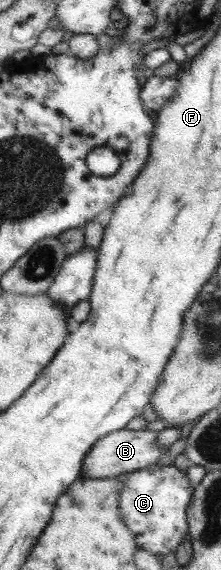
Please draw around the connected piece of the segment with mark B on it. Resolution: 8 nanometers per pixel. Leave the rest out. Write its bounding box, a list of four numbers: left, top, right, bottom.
[80,429,167,479]

